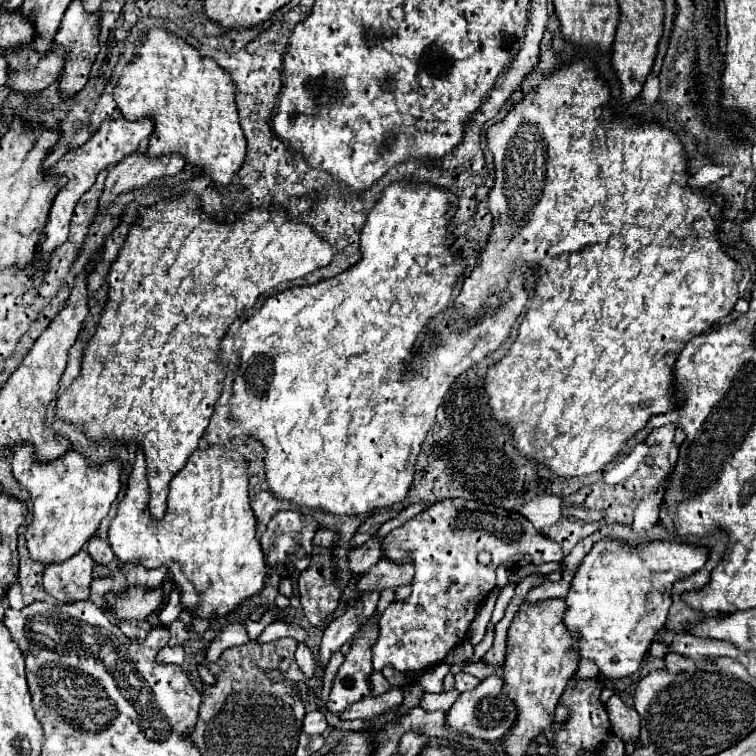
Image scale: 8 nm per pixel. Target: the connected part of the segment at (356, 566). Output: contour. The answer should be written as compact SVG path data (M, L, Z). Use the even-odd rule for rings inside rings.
M368 539L364 545L360 545L352 551L350 571L352 571L352 575L362 575L372 565L376 565L380 559L382 559L382 541L380 539Z

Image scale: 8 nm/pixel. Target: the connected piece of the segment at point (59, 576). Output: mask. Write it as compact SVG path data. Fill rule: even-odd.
M86 549L70 557L68 561L46 565L44 589L58 599L58 603L74 603L90 597L92 583L92 557Z

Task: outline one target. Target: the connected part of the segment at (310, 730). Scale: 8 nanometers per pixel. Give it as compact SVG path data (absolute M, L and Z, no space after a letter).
M312 711L312 713L306 713L304 723L302 723L302 729L304 729L304 733L308 733L308 735L322 735L322 733L326 733L328 723L326 723L326 719L324 719L322 713Z

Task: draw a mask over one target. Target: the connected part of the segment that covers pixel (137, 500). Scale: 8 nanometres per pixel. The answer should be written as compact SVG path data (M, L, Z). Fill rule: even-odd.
M220 445L196 449L188 463L170 481L168 509L164 519L152 519L148 511L148 481L146 481L146 460L142 447L136 449L136 461L128 477L128 489L124 499L118 503L118 513L110 523L108 541L120 563L140 563L144 567L166 565L174 577L176 587L182 593L182 605L198 617L212 619L230 613L244 599L256 595L262 589L262 569L266 577L264 553L256 539L256 519L248 501L248 465L236 451L228 451Z

